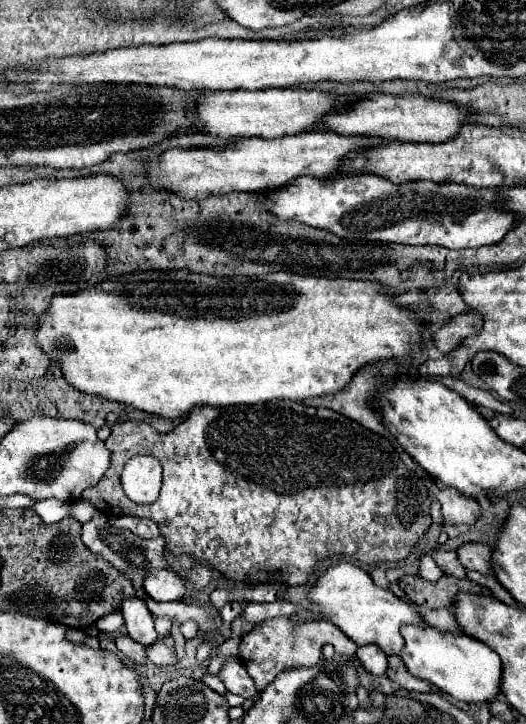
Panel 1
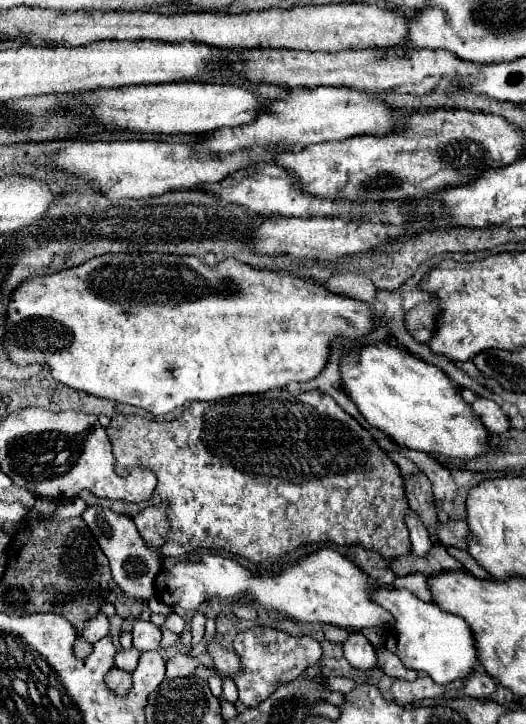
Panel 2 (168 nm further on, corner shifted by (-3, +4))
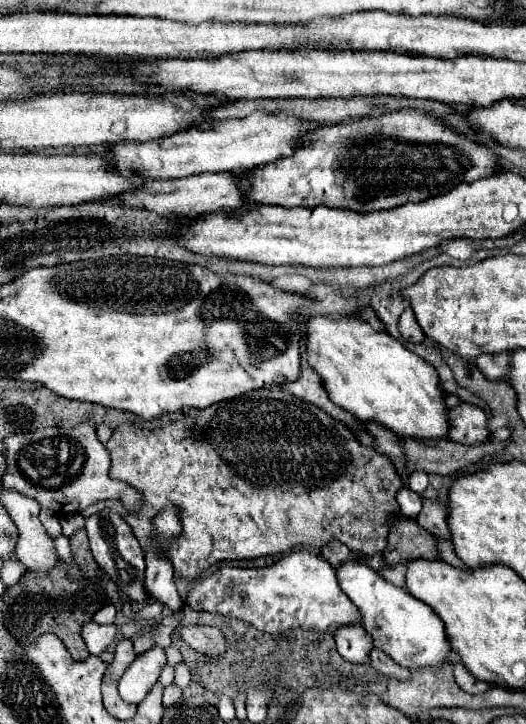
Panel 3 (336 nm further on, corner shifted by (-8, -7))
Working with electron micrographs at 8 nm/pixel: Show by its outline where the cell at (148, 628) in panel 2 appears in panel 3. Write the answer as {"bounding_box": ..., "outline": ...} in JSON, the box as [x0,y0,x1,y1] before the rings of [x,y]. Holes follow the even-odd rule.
{"bounding_box":[119,647,167,705],"outline":[[[153,647],[137,655],[135,663],[125,671],[125,675],[119,681],[119,695],[127,703],[139,705],[149,693],[151,685],[159,679],[159,673],[165,663],[167,663],[167,657],[163,647]]]}

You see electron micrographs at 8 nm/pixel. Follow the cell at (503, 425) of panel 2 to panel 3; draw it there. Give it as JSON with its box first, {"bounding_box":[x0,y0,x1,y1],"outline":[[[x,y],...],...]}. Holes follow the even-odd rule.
{"bounding_box":[449,403,491,443],"outline":[[[461,403],[455,409],[449,409],[449,439],[457,443],[485,443],[491,437],[487,425],[487,413],[469,403]]]}

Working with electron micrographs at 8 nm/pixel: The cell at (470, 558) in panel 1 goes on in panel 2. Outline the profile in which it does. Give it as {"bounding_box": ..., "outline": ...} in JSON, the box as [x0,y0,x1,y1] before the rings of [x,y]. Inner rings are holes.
{"bounding_box":[436,518,468,550],"outline":[[[448,518],[446,524],[438,520],[436,536],[444,546],[456,546],[456,548],[466,550],[466,534],[468,534],[466,530],[468,530],[468,524],[464,520]]]}

